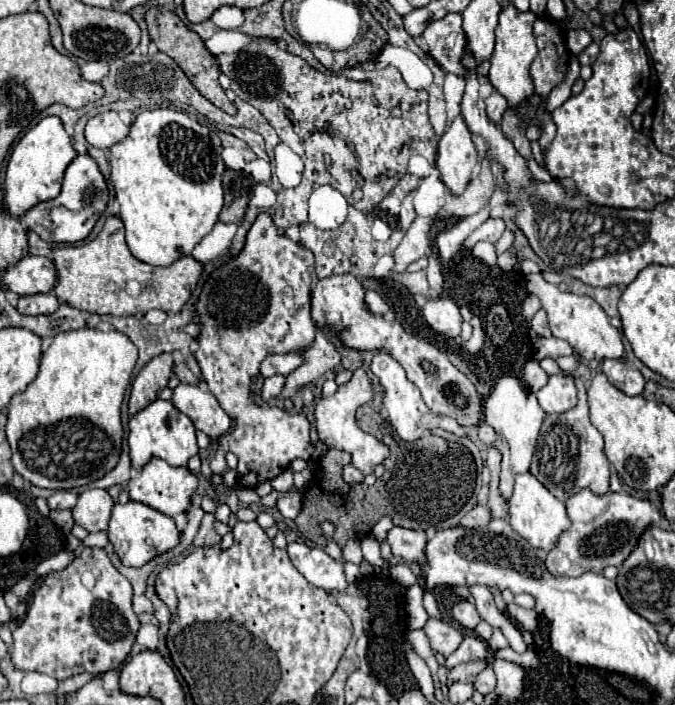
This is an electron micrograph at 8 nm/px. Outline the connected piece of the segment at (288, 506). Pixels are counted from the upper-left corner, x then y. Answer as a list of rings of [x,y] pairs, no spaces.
[[[293,488],[291,492],[279,496],[277,500],[277,508],[285,518],[297,518],[297,514],[301,512],[301,500],[299,500],[299,490]]]

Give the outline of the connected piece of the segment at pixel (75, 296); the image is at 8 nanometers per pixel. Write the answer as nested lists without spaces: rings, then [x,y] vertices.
[[[117,216],[107,218],[101,234],[95,240],[79,246],[55,248],[53,262],[59,274],[55,284],[57,298],[91,314],[113,316],[145,314],[153,308],[175,314],[185,306],[203,274],[203,264],[193,256],[183,256],[165,268],[137,260],[125,242],[125,226]]]

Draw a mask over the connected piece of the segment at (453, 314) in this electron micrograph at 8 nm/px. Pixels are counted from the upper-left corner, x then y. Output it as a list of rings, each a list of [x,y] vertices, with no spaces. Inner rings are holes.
[[[449,298],[427,300],[427,304],[423,306],[423,318],[435,332],[447,338],[457,338],[461,334],[463,318],[459,306]]]

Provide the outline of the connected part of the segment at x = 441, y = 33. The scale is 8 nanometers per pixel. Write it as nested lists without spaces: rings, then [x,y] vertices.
[[[451,12],[445,18],[431,22],[423,32],[423,38],[429,46],[431,58],[439,66],[457,76],[467,74],[467,70],[461,64],[467,50],[467,36],[461,28],[461,14]]]

